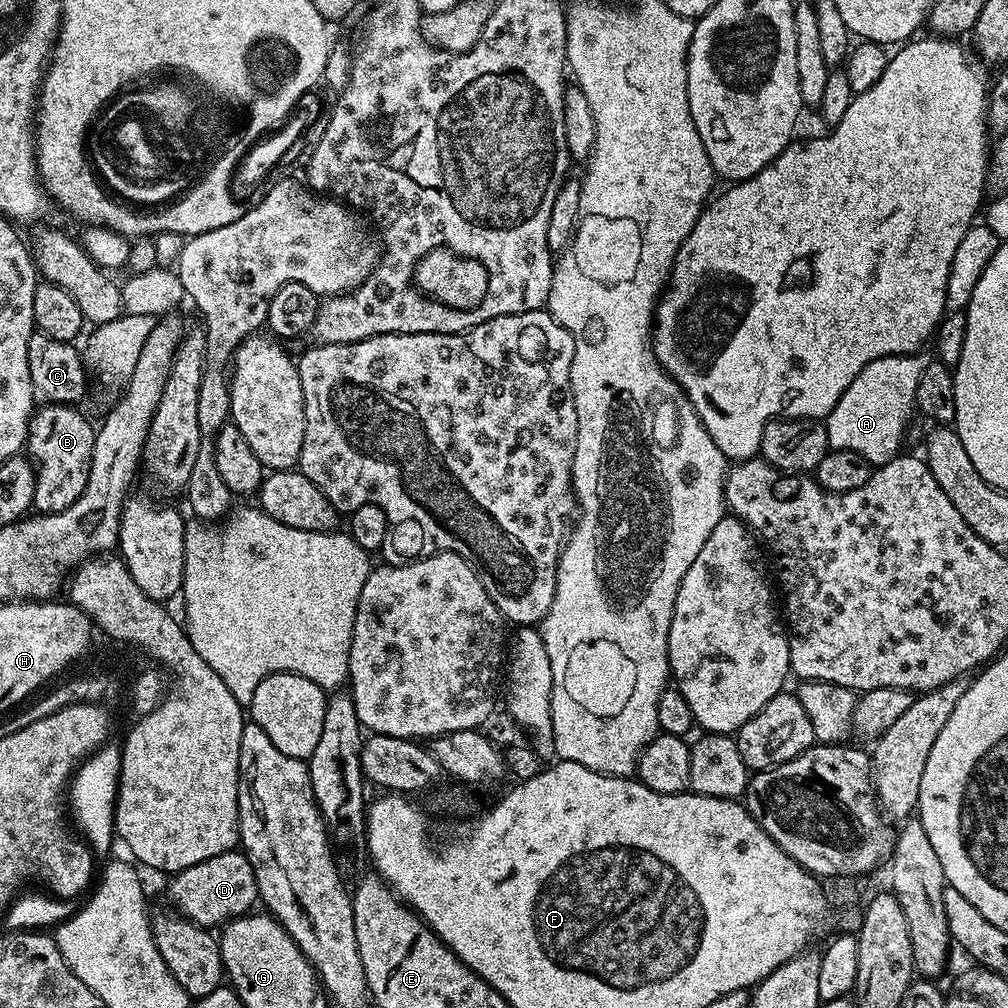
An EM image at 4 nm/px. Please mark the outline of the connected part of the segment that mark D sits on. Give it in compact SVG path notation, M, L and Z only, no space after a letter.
M243 851L223 852L206 862L198 862L186 870L175 873L168 884L171 907L200 928L209 930L239 916L249 915L258 904L258 882L254 878L254 866L250 866Z

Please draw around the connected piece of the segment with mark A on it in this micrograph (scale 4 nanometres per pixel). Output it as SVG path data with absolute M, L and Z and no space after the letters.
M924 354L911 356L883 356L871 360L860 371L858 378L846 386L846 394L838 398L838 406L826 418L829 449L855 450L873 466L885 464L901 451L908 419L914 416L918 378L926 370L929 357Z

